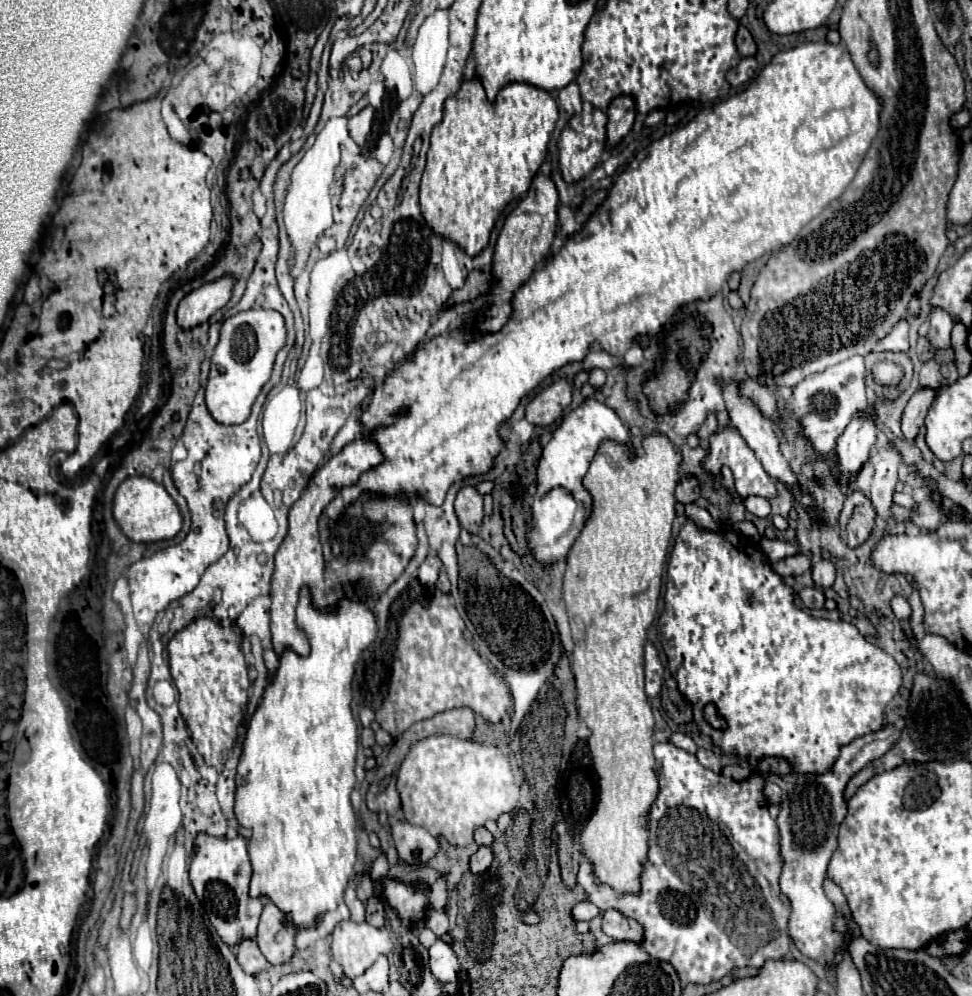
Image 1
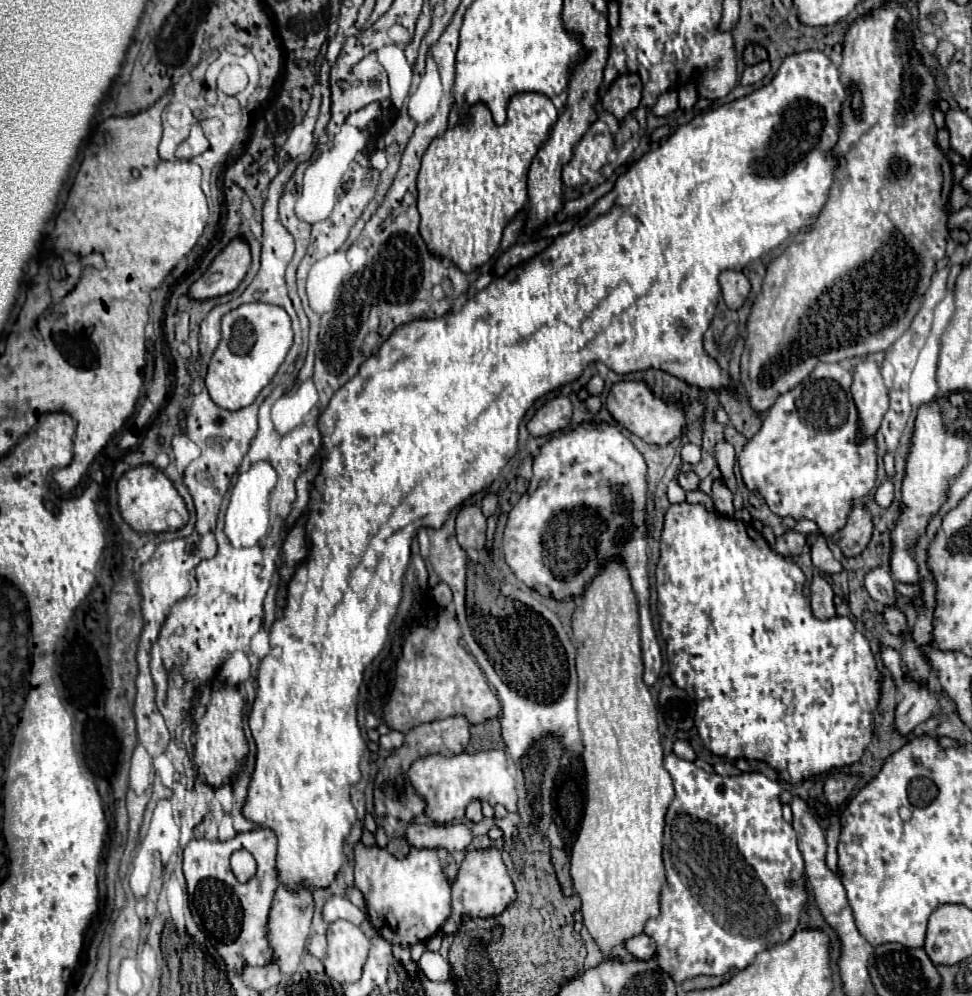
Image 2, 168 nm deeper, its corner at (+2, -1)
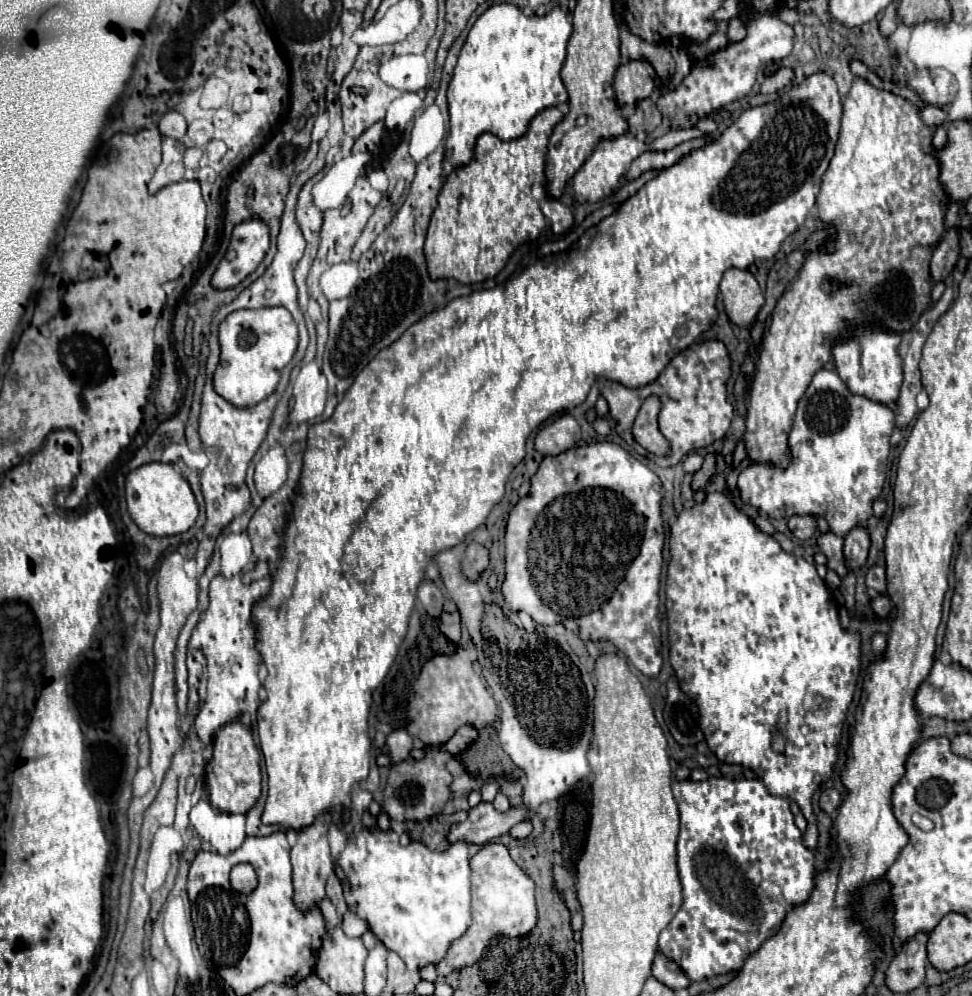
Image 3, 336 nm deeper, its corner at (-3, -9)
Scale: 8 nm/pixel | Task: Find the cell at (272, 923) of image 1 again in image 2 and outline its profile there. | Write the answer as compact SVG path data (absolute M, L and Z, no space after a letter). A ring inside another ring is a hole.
M281 884L275 890L275 898L269 910L267 920L267 940L273 948L273 962L281 968L283 974L293 974L303 958L305 940L311 932L311 918L313 918L313 896L311 890L301 892L287 892Z

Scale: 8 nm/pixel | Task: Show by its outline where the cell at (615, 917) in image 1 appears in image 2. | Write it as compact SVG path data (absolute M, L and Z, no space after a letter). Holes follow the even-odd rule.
M637 934L625 940L625 950L639 960L649 960L655 956L655 942L647 934Z

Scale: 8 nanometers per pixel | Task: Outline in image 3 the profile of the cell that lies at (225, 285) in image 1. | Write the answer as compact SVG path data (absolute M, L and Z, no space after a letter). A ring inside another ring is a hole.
M252 218L234 226L226 256L212 276L214 288L232 288L256 270L270 246L270 228L264 220Z

